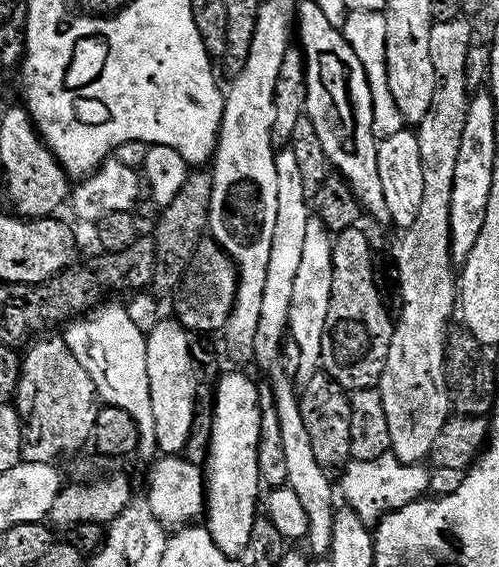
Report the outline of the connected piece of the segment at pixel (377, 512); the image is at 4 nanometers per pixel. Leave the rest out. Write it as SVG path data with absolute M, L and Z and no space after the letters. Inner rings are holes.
M390 452L375 462L354 461L344 469L343 493L346 504L359 515L368 527L382 521L391 512L399 512L405 506L418 502L430 490L430 472L423 465L405 465Z

